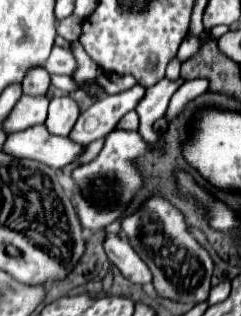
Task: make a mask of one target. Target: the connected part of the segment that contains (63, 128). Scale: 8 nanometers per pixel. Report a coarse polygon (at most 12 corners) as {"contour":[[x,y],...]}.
{"contour":[[69,96],[51,100],[45,128],[67,136],[79,116]]}

